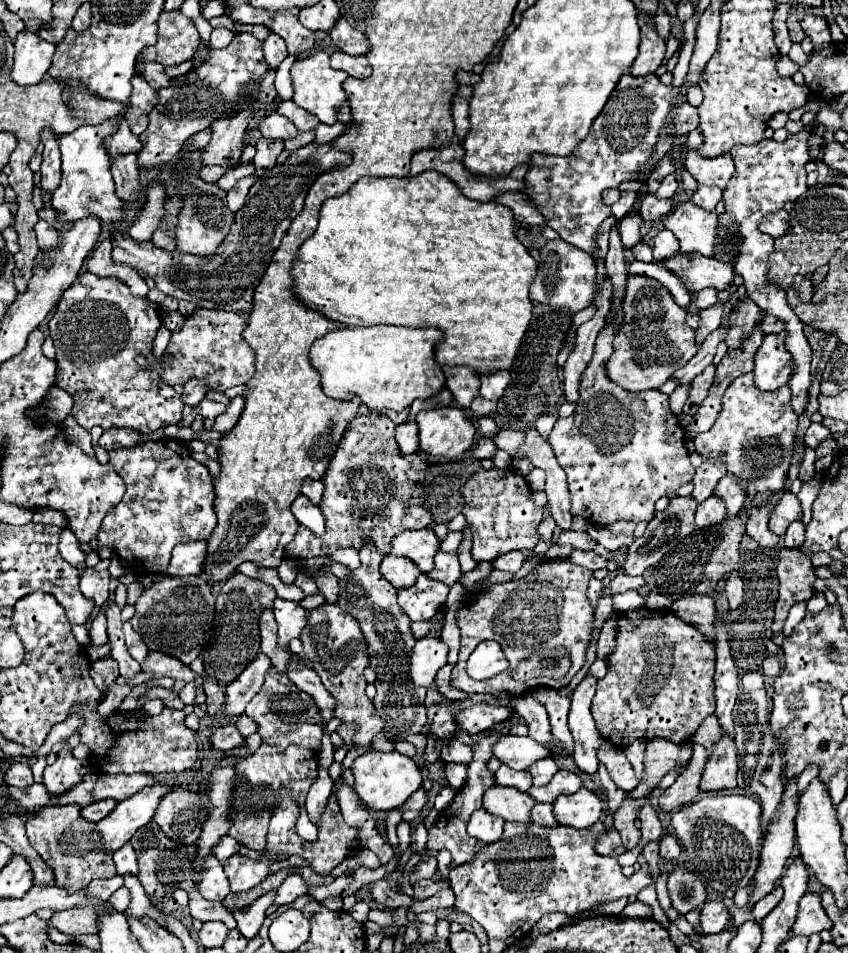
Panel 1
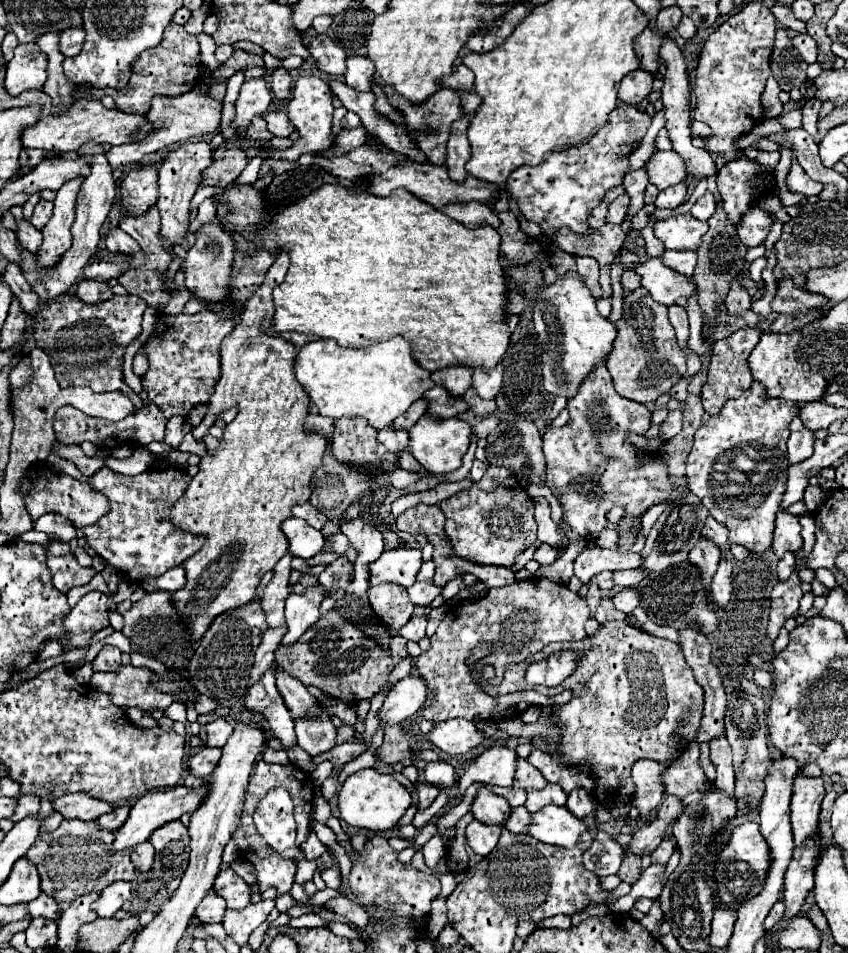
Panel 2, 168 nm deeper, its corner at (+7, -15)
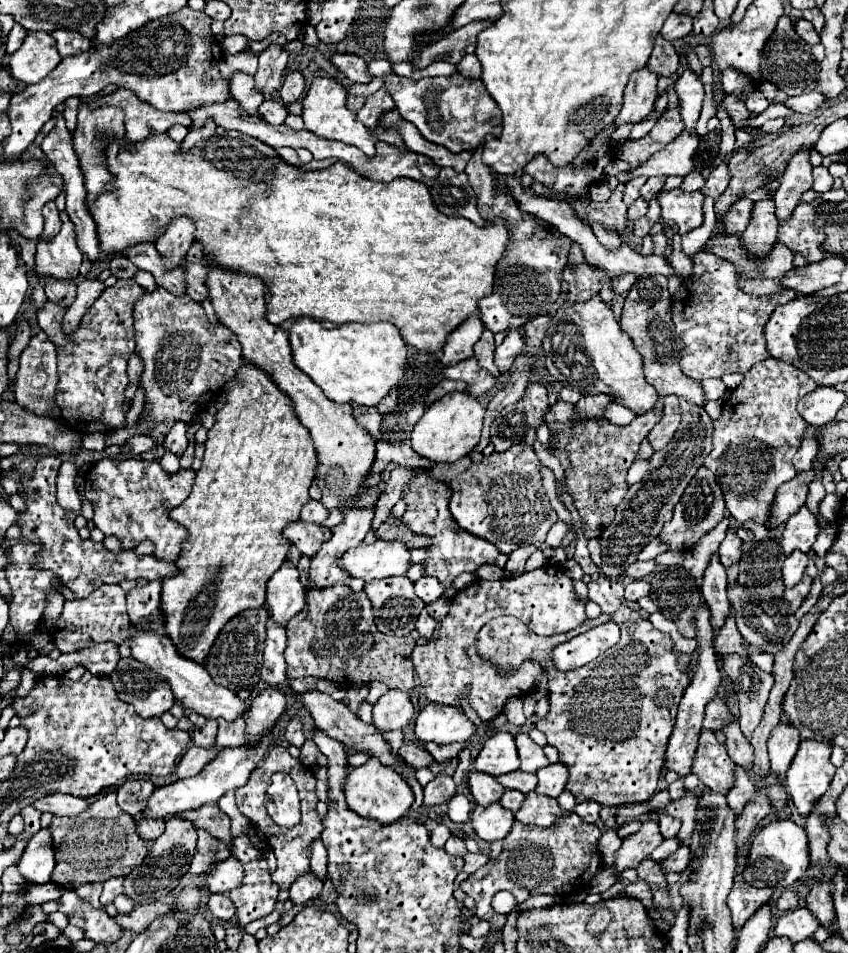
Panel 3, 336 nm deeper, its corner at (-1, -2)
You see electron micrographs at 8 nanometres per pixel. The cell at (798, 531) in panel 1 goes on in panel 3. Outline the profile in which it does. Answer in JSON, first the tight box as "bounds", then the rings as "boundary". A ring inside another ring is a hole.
{"bounds":[783,551,807,587],"boundary":[[[793,551],[785,563],[783,563],[783,583],[785,587],[793,587],[795,583],[799,583],[799,579],[803,577],[805,573],[805,567],[807,567],[807,555],[803,551]]]}

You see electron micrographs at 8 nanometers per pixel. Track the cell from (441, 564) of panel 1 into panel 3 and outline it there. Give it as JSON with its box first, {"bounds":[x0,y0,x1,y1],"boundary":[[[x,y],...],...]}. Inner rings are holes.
{"bounds":[415,577,443,603],"boundary":[[[421,577],[415,581],[415,595],[425,603],[431,603],[443,595],[443,585],[435,577]]]}

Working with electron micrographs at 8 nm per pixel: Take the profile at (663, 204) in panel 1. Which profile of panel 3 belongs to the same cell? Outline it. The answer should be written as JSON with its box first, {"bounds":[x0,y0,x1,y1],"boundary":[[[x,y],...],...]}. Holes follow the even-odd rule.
{"bounds":[627,197,647,221],"boundary":[[[639,197],[633,205],[629,205],[629,211],[627,211],[627,217],[631,219],[631,221],[637,221],[637,219],[641,219],[645,213],[647,213],[647,201],[643,199],[643,197]]]}

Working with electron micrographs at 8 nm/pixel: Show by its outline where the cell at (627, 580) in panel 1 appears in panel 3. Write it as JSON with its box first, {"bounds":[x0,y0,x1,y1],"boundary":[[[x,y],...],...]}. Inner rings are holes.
{"bounds":[625,579,649,601],"boundary":[[[643,579],[631,581],[631,583],[625,587],[625,597],[627,597],[629,601],[637,601],[637,599],[641,599],[641,597],[645,597],[645,595],[649,595],[649,583],[643,581]]]}

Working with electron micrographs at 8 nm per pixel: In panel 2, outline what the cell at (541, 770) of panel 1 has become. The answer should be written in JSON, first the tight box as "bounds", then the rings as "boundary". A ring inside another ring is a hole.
{"bounds":[513,758,547,790],"boundary":[[[517,758],[517,770],[515,770],[515,780],[513,780],[515,788],[523,788],[523,790],[537,788],[539,790],[545,784],[547,784],[547,780],[535,766],[527,764],[527,760],[523,760],[523,758]]]}

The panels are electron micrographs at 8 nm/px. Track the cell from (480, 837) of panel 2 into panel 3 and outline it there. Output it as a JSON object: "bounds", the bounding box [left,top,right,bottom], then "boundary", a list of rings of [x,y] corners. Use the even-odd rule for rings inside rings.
{"bounds":[471,803,515,841],"boundary":[[[493,803],[489,807],[475,807],[471,813],[471,823],[475,833],[483,839],[483,841],[501,841],[513,825],[515,817],[511,811],[503,809],[499,803]]]}

